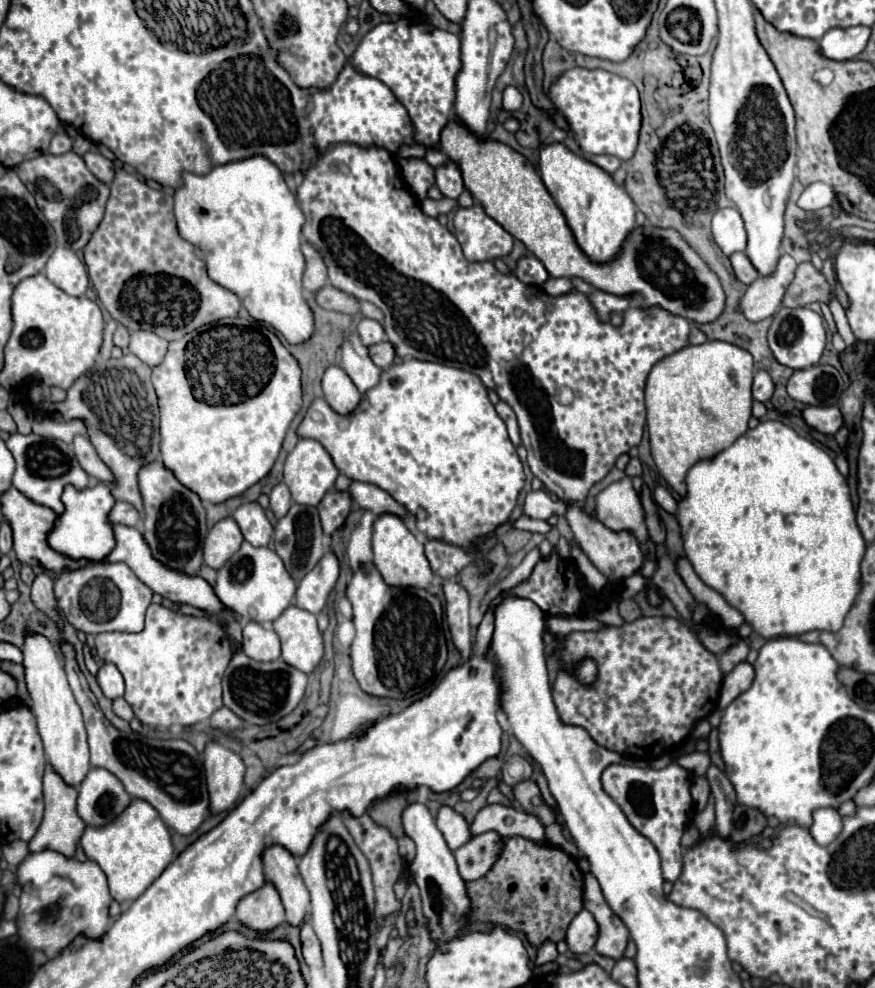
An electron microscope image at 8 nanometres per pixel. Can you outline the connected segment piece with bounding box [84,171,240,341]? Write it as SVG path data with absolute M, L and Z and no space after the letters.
M118 171L110 185L110 199L106 203L104 219L84 247L88 277L106 311L126 329L146 329L166 341L176 341L186 333L192 333L204 325L218 323L224 317L236 317L240 311L240 299L206 275L206 265L196 257L192 243L178 235L172 205L174 201L170 195L148 187L136 175Z

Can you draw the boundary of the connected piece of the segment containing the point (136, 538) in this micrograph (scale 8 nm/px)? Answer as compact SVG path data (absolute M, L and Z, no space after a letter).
M116 525L114 535L116 535L116 547L106 561L124 561L138 575L138 579L142 583L146 583L154 593L162 595L164 599L170 599L174 603L188 603L192 607L198 607L198 609L204 609L204 611L216 613L216 615L220 615L224 611L224 605L218 601L212 587L200 575L198 577L188 577L188 575L182 575L182 573L172 571L172 569L164 567L162 563L158 563L152 557L150 549L148 549L148 545L146 545L146 541L144 541L144 537L138 529L126 527L126 525Z

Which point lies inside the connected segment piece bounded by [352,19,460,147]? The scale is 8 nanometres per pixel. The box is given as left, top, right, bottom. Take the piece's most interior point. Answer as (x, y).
(418, 63)

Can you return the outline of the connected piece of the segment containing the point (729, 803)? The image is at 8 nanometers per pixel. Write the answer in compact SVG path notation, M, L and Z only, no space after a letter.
M710 765L708 769L708 783L712 789L712 795L716 799L716 829L718 835L728 837L732 829L732 811L736 807L736 791L724 771L720 771L716 765Z

